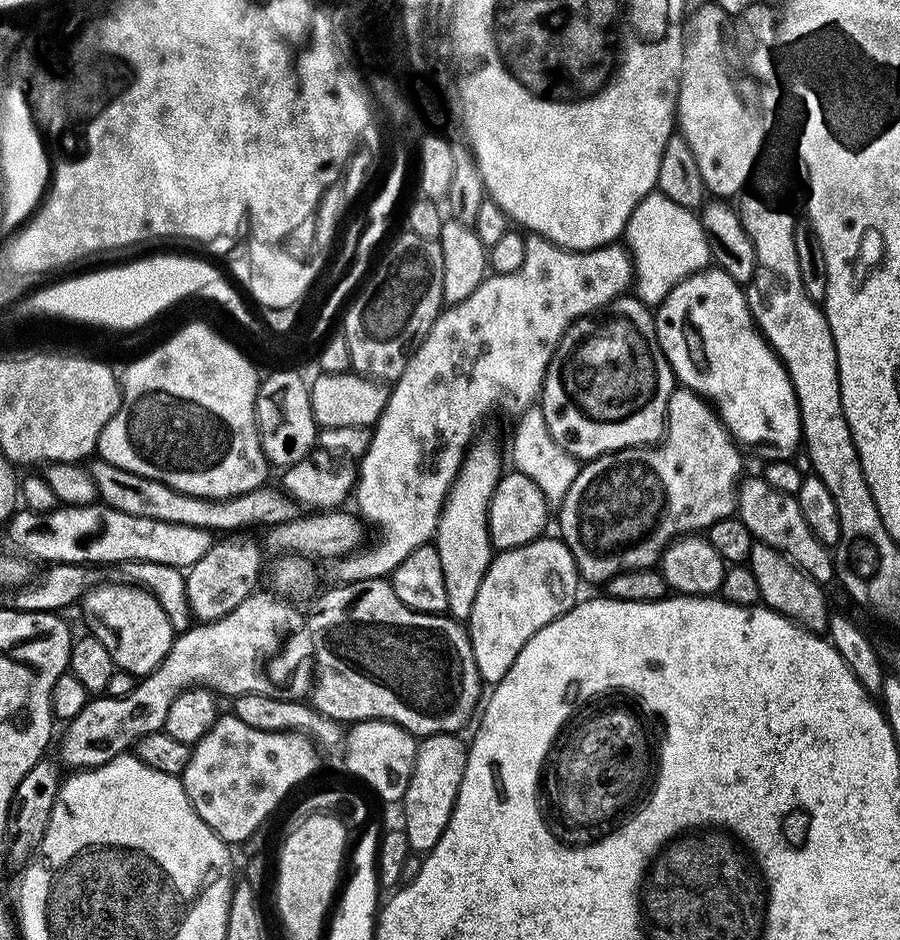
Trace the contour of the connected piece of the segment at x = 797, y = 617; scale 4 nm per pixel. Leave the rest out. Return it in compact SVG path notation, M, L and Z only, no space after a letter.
M753 543L746 563L758 582L763 607L772 608L778 614L790 617L795 624L801 624L808 632L827 633L830 607L828 608L828 600L824 597L825 589L821 584L814 582L814 578L810 578L807 572L769 544Z

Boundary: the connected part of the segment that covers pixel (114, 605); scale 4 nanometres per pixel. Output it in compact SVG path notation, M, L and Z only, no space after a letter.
M117 583L115 587L97 586L93 588L84 596L82 607L84 607L85 614L88 615L88 624L92 627L89 628L91 635L96 636L98 642L102 642L102 646L106 646L106 650L110 650L110 658L116 663L117 669L129 672L134 677L143 678L160 665L162 658L166 658L166 654L170 650L174 639L170 618L166 618L162 606L158 606L156 599L145 588L121 583Z

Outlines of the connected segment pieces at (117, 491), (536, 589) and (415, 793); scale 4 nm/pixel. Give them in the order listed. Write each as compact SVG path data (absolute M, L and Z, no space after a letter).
M96 458L91 461L90 471L96 487L97 497L114 510L140 518L157 519L158 522L176 523L215 530L220 534L237 533L248 530L251 524L285 524L301 515L301 505L297 504L279 487L261 486L253 492L231 496L225 500L207 500L197 496L187 496L157 480L142 478L130 470L122 470L110 462Z
M548 539L532 540L517 548L497 551L488 564L482 586L478 586L478 598L474 598L474 610L470 610L466 627L474 650L474 662L478 662L478 674L485 685L494 686L506 678L510 666L514 666L514 658L522 654L522 646L526 646L526 642L530 642L530 638L534 638L542 626L565 616L578 603L576 591L582 587L582 581L574 558L563 540Z
M443 732L433 736L425 736L416 745L416 761L414 774L410 774L410 786L406 786L406 794L402 801L404 821L402 827L408 839L409 849L416 854L426 854L442 838L446 826L450 822L450 814L454 810L454 802L458 798L458 790L462 786L462 774L468 761L468 744L460 741L459 735Z

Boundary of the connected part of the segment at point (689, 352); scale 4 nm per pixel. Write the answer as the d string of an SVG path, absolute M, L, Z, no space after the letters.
M709 266L703 271L696 272L686 277L680 284L673 286L665 300L661 302L659 307L655 309L654 319L656 322L656 340L660 344L662 354L668 359L668 365L672 367L672 374L683 387L692 389L693 392L699 392L705 398L713 398L724 388L724 383L728 380L728 367L731 366L732 347L736 344L736 428L734 427L734 439L741 449L753 452L756 456L761 456L761 461L770 460L792 460L795 452L798 453L802 448L802 437L800 434L800 411L798 410L798 398L794 394L794 386L790 382L788 372L784 368L784 361L776 357L776 351L768 345L764 339L760 329L756 327L752 321L752 311L748 309L748 297L745 289L734 282L734 278L730 278L730 274L726 274L722 269L715 266Z

